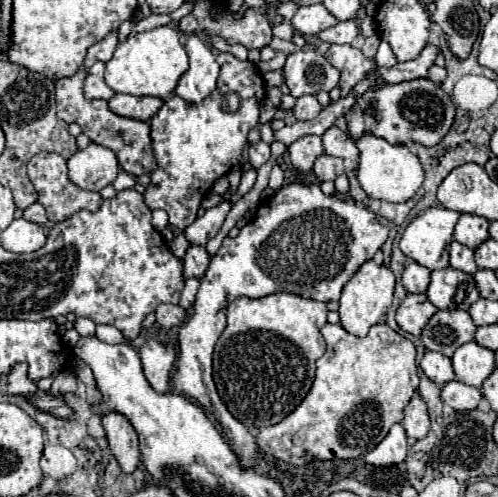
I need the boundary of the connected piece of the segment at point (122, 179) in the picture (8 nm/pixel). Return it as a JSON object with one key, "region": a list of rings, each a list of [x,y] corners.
{"region":[[[124,170],[116,176],[116,180],[114,180],[114,188],[116,190],[126,190],[126,188],[134,188],[134,184],[136,184],[136,178],[132,176],[132,174],[126,174]]]}

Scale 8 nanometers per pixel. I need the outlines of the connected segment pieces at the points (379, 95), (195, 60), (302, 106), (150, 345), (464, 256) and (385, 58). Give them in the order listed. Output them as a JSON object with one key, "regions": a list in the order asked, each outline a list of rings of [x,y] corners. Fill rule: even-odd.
{"regions":[[[[428,78],[400,82],[398,86],[380,84],[376,90],[368,90],[358,98],[356,106],[346,114],[350,138],[362,134],[374,134],[394,144],[420,142],[424,146],[436,146],[454,122],[454,104],[450,96]]],[[[188,34],[186,52],[190,58],[190,68],[182,74],[174,94],[186,102],[202,102],[202,98],[214,90],[220,66],[200,34]]],[[[302,96],[296,100],[294,116],[296,116],[296,120],[312,120],[320,114],[320,110],[322,110],[322,106],[316,100],[316,96]]],[[[146,340],[140,346],[140,360],[142,360],[142,370],[150,386],[164,394],[170,388],[170,372],[176,360],[176,350],[174,346],[164,346],[158,340]]],[[[452,240],[452,244],[450,244],[450,266],[456,270],[462,270],[466,274],[474,274],[478,270],[478,266],[474,262],[474,252],[456,240]]],[[[382,42],[382,44],[378,46],[378,52],[376,52],[376,64],[390,68],[390,66],[394,66],[396,62],[398,62],[398,60],[396,60],[390,44],[388,44],[388,42]]]]}

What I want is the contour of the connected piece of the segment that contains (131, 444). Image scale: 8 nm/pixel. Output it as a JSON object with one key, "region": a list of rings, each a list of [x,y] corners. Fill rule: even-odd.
{"region":[[[106,412],[102,418],[110,450],[124,472],[134,472],[140,466],[140,448],[134,426],[120,412]]]}

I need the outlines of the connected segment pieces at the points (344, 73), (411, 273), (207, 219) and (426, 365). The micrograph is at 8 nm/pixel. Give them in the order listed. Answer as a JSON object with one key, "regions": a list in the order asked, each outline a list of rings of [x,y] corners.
{"regions":[[[[330,46],[328,52],[324,54],[338,70],[340,70],[340,80],[338,86],[340,86],[341,95],[345,96],[346,92],[364,78],[366,70],[372,70],[374,68],[374,60],[368,60],[360,48],[354,48],[354,46]]],[[[408,260],[404,266],[404,272],[402,272],[402,284],[404,284],[406,292],[422,294],[430,284],[430,270],[416,264],[414,260]]],[[[222,202],[220,206],[214,206],[210,210],[206,210],[204,216],[196,218],[190,226],[184,228],[184,236],[192,246],[206,246],[206,242],[210,238],[216,236],[216,232],[220,230],[228,210],[230,210],[230,202]]],[[[426,352],[424,358],[420,360],[420,368],[422,368],[422,372],[424,372],[432,382],[436,382],[438,386],[454,380],[452,362],[450,362],[450,358],[446,358],[444,354]]]]}

